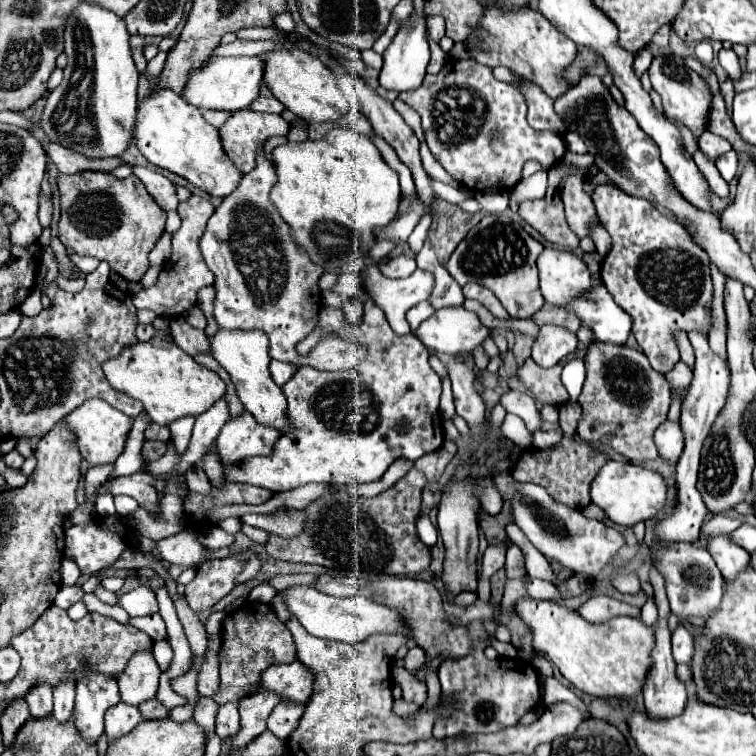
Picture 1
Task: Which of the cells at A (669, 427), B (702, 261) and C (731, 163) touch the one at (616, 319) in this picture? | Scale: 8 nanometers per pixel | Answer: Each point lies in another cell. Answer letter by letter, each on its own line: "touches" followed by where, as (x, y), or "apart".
A: apart
B: touches (617, 304)
C: apart

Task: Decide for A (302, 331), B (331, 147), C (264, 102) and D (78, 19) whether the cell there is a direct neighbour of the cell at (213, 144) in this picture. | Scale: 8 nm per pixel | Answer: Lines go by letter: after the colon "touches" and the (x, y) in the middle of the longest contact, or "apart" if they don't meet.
A: touches (235, 188)
B: apart
C: apart
D: touches (136, 119)

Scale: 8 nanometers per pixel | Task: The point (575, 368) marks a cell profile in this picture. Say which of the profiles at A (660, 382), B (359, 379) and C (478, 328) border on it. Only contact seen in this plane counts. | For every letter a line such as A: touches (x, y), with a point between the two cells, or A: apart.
A: touches (583, 382)
B: apart
C: apart

